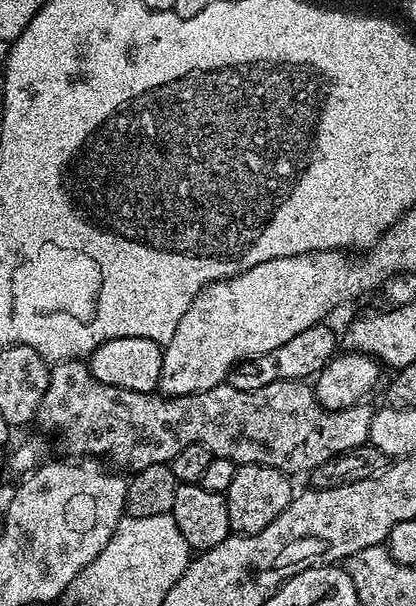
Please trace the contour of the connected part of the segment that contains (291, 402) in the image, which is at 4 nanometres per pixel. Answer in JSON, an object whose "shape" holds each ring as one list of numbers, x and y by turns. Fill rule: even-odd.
{"shape":[[76,359,73,361,60,361,51,369,49,387,45,387,45,399,41,399,41,407,37,407,34,424,36,426,40,425,51,437,59,436,59,445,67,452,64,454,68,458,102,459,108,466,114,467,119,471,134,471,136,469,144,469,145,467,153,467,154,465,166,465,177,455,181,455,181,451,185,451,185,447,204,445,214,456,234,461,236,466,268,465,288,475,296,475,295,473,307,475,312,469,320,467,321,463,328,463,334,457,341,456,351,450,359,450,362,445,368,444,371,436,371,424,375,415,375,409,369,406,370,404,360,403,351,405,347,409,325,409,317,399,314,388,306,380,269,383,257,391,237,391,237,387,233,387,230,383,224,383,213,387,209,391,201,391,188,397,168,397,166,395,156,395,155,393,129,391,128,389,109,387,105,383,101,383,92,375,91,366,86,360]]}

